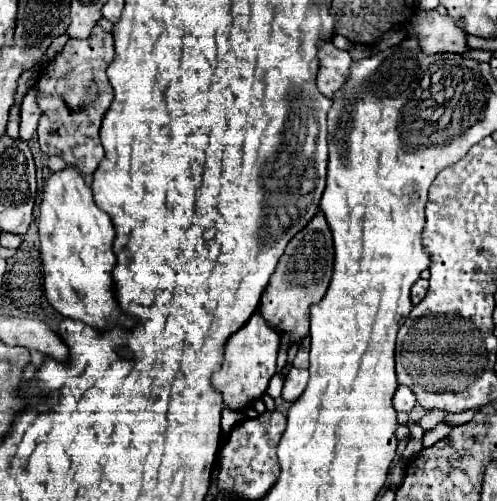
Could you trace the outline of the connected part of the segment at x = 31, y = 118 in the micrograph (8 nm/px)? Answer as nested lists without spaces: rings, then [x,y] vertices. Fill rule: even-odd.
[[[31,88],[21,104],[21,140],[29,140],[37,130],[41,108],[37,104],[37,92]]]

